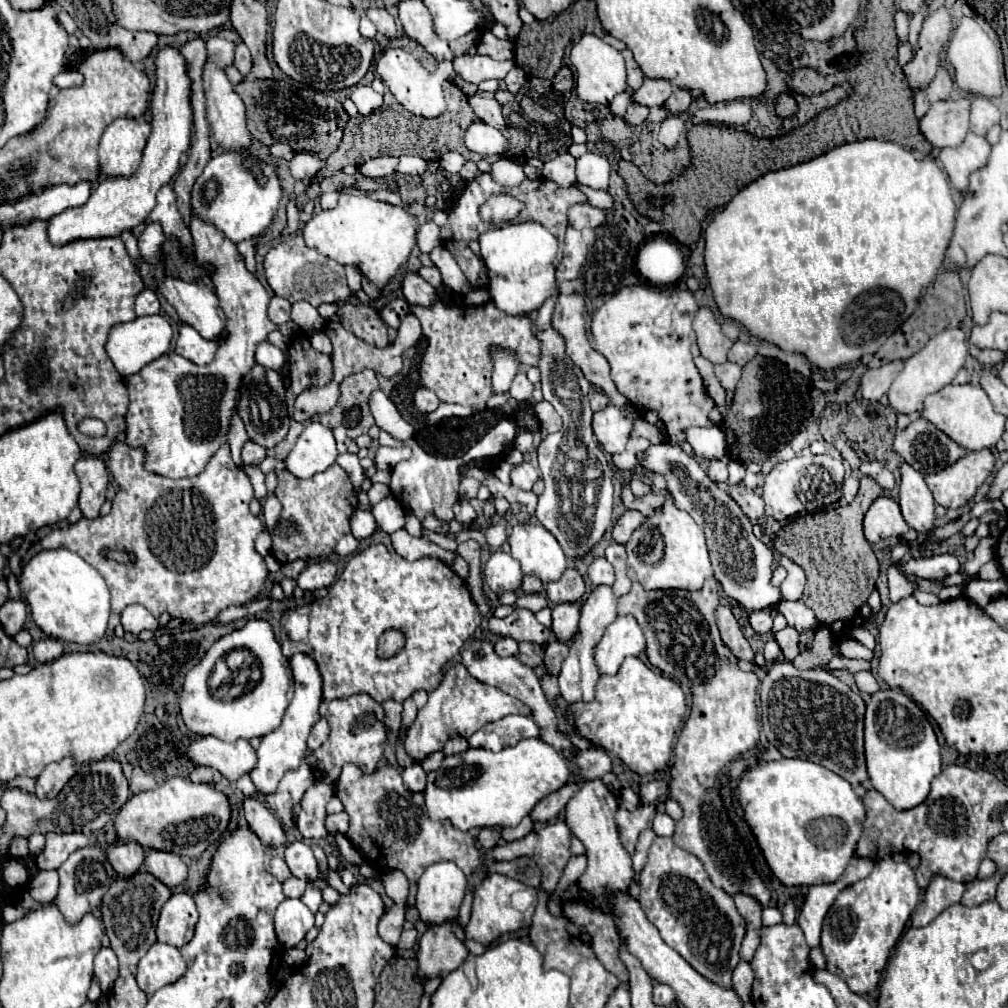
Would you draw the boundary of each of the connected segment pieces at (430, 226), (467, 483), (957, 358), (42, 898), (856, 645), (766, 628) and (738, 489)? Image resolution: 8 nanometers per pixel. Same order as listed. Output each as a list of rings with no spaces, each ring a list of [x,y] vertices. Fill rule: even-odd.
[[[424,222],[418,230],[418,248],[424,254],[430,254],[434,246],[438,246],[440,240],[440,228],[434,222]]]
[[[470,476],[462,478],[462,482],[460,482],[460,492],[462,492],[462,496],[460,496],[460,498],[462,498],[462,500],[472,500],[472,498],[476,498],[478,486],[480,486],[480,482],[474,480],[474,478],[470,478]]]
[[[948,328],[948,330],[938,332],[920,352],[916,352],[914,356],[906,360],[902,372],[892,382],[890,392],[888,392],[888,402],[894,408],[894,412],[896,414],[920,414],[924,406],[924,398],[948,386],[952,378],[958,374],[958,370],[964,368],[966,358],[968,358],[966,334],[960,328]]]
[[[42,870],[38,872],[30,884],[30,896],[40,904],[50,904],[58,892],[58,872],[56,870]]]
[[[848,638],[848,640],[842,640],[840,642],[840,652],[846,656],[846,658],[862,658],[862,660],[872,660],[874,658],[874,652],[868,650],[866,646],[862,646],[858,640],[854,638]]]
[[[768,608],[750,612],[748,620],[754,632],[770,632],[770,628],[772,628],[772,614]]]
[[[736,484],[728,488],[728,494],[738,502],[738,506],[750,520],[758,520],[764,516],[764,500],[754,490],[748,490],[744,484]]]

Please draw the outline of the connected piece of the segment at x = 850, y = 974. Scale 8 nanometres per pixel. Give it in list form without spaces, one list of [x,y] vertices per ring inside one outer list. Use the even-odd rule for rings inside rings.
[[[892,858],[878,860],[870,876],[844,888],[826,914],[820,940],[826,970],[840,976],[854,994],[872,992],[918,900],[920,888],[910,864],[894,862]]]

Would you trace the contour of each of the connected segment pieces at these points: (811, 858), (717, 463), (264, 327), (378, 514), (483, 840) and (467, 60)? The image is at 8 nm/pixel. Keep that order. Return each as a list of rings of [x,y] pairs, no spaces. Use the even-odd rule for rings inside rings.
[[[782,758],[778,762],[758,762],[750,768],[738,784],[738,798],[768,866],[782,884],[830,884],[842,876],[846,864],[854,856],[854,848],[862,836],[862,824],[866,820],[864,802],[854,794],[848,780],[820,764],[800,758]]]
[[[720,458],[720,460],[710,460],[708,462],[708,476],[714,482],[726,482],[728,480],[728,458]]]
[[[192,218],[190,232],[194,236],[194,250],[196,250],[196,262],[198,266],[206,268],[210,272],[216,296],[222,304],[222,310],[228,318],[228,338],[220,342],[216,356],[210,364],[198,366],[184,356],[178,356],[176,352],[162,354],[158,360],[146,364],[140,372],[126,376],[126,388],[128,388],[128,414],[126,414],[126,444],[140,446],[146,452],[144,468],[152,474],[160,474],[166,478],[186,478],[200,474],[208,460],[216,454],[216,450],[228,442],[228,430],[230,430],[230,418],[238,408],[242,378],[252,370],[256,364],[256,348],[266,340],[266,336],[274,329],[279,329],[284,335],[291,336],[299,330],[299,327],[290,320],[282,326],[274,326],[270,318],[266,316],[266,308],[270,302],[268,290],[258,282],[258,278],[246,268],[244,258],[240,256],[234,242],[230,242],[218,228],[210,224],[202,224],[202,220]]]
[[[388,496],[382,502],[378,502],[372,508],[372,516],[376,518],[376,524],[388,534],[392,534],[404,526],[404,508],[394,496]]]
[[[482,828],[478,834],[478,842],[482,848],[494,848],[498,840],[500,840],[500,832],[494,828]]]
[[[458,56],[454,58],[454,70],[458,72],[458,76],[462,76],[466,82],[472,84],[480,84],[482,80],[504,80],[504,76],[510,72],[510,68],[514,66],[514,60],[506,60],[506,62],[498,62],[490,56]]]

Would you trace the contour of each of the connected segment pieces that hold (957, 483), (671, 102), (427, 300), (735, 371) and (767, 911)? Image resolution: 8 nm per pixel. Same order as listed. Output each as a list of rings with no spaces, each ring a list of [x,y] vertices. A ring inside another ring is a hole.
[[[992,450],[968,452],[964,458],[946,466],[936,474],[926,476],[926,484],[934,496],[934,502],[956,510],[966,506],[976,490],[990,478],[996,466],[996,456]]]
[[[674,88],[672,96],[664,102],[664,108],[666,108],[668,112],[672,112],[672,114],[682,114],[682,112],[688,110],[690,102],[692,102],[692,94],[690,94],[690,92]]]
[[[408,274],[402,280],[402,292],[412,306],[432,306],[438,300],[436,290],[420,276],[420,274]]]
[[[724,362],[724,364],[714,366],[714,374],[716,374],[716,378],[720,380],[720,384],[722,384],[724,390],[734,390],[736,384],[738,384],[738,380],[740,380],[742,368],[740,368],[738,364]]]
[[[768,906],[762,910],[762,925],[773,926],[782,922],[782,914],[776,907]]]

